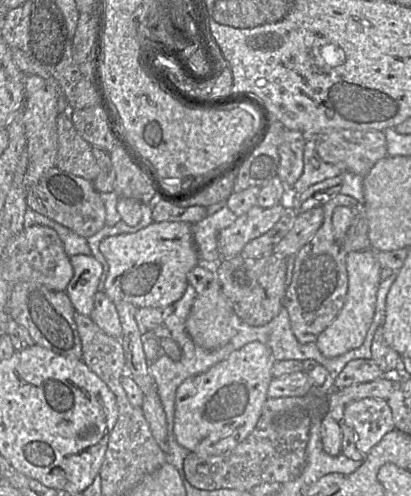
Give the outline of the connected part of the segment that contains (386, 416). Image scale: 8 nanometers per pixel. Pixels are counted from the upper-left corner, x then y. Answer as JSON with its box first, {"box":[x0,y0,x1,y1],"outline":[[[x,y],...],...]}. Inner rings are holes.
{"box":[342,398,395,453],"outline":[[[363,398],[348,404],[343,412],[342,423],[350,427],[355,435],[356,448],[368,453],[387,433],[395,430],[392,411],[387,400]]]}

